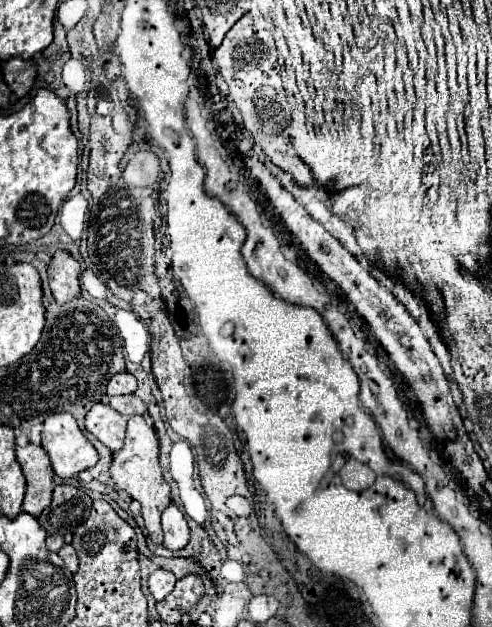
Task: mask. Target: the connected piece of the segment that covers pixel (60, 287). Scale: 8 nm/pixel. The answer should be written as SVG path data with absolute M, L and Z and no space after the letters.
M58 250L48 264L48 282L56 304L66 304L80 296L80 264L64 250Z

